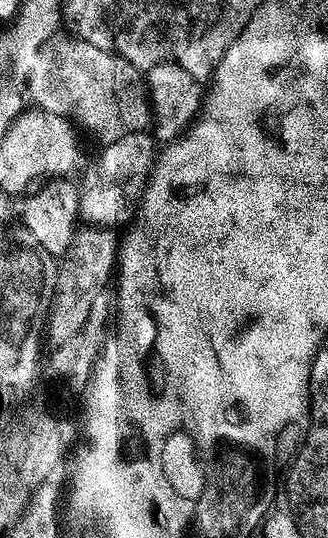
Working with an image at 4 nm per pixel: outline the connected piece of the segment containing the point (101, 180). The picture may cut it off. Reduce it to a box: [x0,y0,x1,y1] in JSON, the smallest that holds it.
[77,130,155,229]

